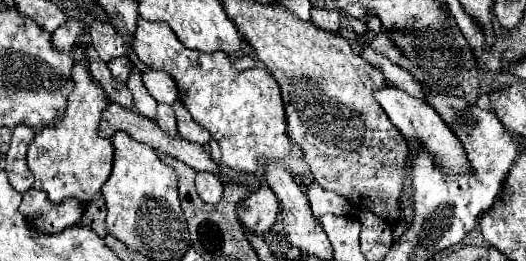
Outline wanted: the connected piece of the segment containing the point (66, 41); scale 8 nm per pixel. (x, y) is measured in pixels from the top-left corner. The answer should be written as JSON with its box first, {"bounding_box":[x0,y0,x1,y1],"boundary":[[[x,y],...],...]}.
{"bounding_box":[53,20,85,54],"boundary":[[[67,20],[67,22],[63,22],[53,32],[53,46],[57,50],[69,54],[73,42],[77,42],[77,38],[83,34],[83,30],[85,30],[85,22],[83,20]]]}

